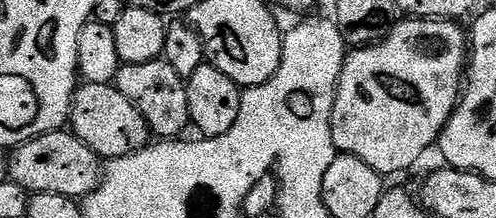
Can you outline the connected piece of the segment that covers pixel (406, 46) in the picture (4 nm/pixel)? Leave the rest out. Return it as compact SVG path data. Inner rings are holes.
M409 16L403 17L401 20L394 23L394 27L390 29L389 34L382 39L381 42L374 43L373 46L364 46L361 48L354 48L345 55L344 61L342 63L342 74L338 78L338 91L334 97L334 107L332 108L332 140L334 141L334 146L338 150L339 154L351 154L356 156L360 160L364 160L364 164L368 164L368 168L372 168L378 174L383 176L389 176L389 174L398 174L401 170L406 170L409 166L414 166L422 157L426 154L426 149L429 146L433 147L437 143L438 139L442 137L442 130L448 124L448 120L452 115L454 115L454 109L458 107L459 97L464 89L464 75L468 69L468 34L465 29L461 30L459 23L454 20L447 20L445 18L412 18Z

